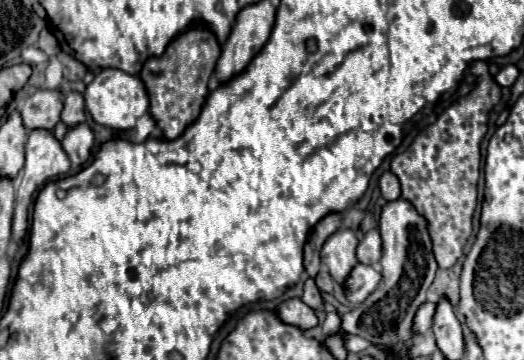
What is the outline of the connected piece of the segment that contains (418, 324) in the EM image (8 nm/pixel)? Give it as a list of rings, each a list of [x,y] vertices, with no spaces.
[[[431,302],[423,304],[423,308],[419,308],[419,312],[415,314],[415,332],[423,334],[431,326],[433,312],[435,312],[435,304],[431,304]]]

